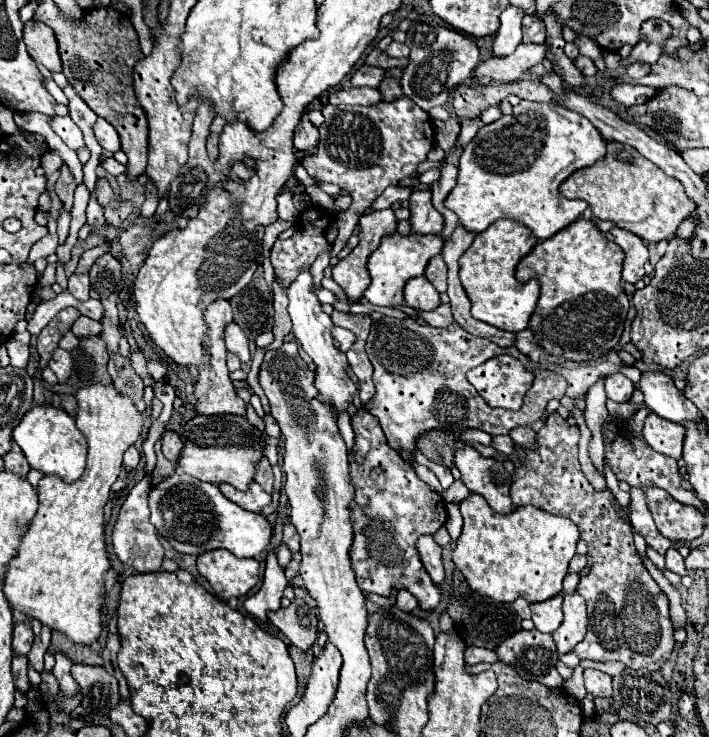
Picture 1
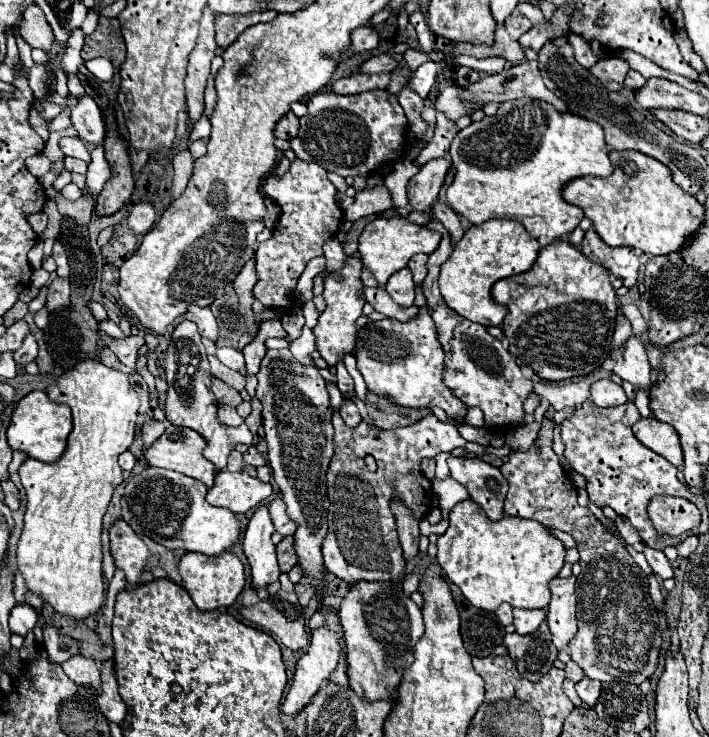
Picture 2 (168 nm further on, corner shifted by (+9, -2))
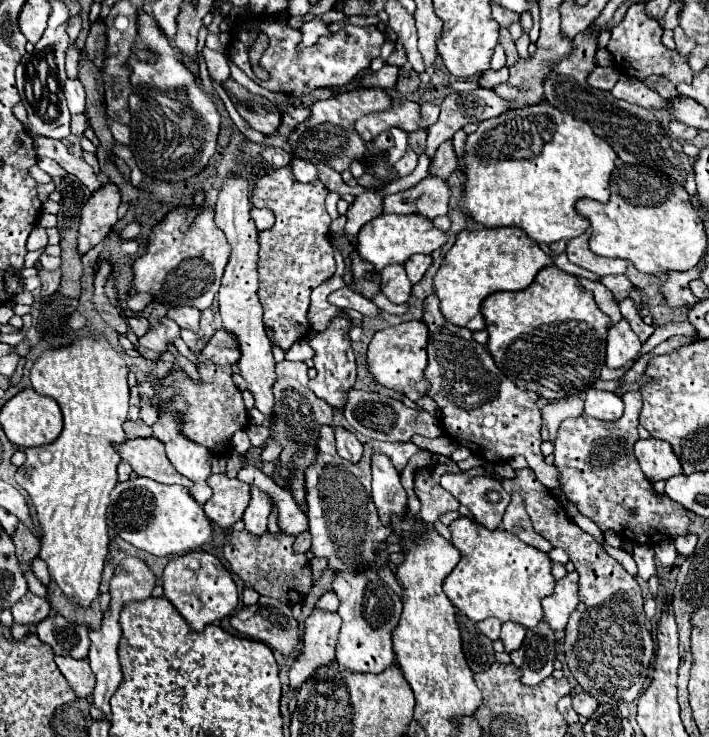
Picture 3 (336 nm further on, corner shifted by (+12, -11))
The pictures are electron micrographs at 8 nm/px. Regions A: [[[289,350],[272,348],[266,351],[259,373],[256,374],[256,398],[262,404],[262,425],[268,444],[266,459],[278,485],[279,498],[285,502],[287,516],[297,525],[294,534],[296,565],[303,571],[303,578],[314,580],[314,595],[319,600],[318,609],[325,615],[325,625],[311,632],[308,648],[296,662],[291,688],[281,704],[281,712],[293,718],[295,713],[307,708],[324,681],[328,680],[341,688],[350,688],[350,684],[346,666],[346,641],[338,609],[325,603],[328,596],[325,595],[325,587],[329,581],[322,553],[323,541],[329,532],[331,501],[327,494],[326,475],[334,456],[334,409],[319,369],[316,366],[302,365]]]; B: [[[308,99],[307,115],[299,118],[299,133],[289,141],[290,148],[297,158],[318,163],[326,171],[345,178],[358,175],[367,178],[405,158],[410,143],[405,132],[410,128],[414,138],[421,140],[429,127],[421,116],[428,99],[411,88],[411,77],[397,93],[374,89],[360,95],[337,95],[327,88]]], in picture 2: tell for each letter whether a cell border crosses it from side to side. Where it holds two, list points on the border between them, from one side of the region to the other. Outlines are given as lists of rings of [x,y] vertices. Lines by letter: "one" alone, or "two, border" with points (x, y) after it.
A: two, border (324, 626), (337, 633), (339, 642), (339, 658), (328, 679)
B: two, border (396, 93), (396, 99), (403, 108), (410, 127)

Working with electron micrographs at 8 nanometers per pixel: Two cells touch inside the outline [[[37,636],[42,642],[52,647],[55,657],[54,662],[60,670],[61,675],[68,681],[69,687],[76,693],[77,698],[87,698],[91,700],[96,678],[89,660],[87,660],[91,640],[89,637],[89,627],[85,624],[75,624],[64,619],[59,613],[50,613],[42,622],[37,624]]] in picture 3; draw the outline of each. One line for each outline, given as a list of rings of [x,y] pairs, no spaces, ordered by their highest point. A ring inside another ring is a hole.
[[[50,613],[37,624],[37,636],[52,647],[55,655],[70,658],[87,658],[91,640],[89,627],[64,619],[59,613]]]
[[[55,655],[54,662],[61,675],[68,681],[69,687],[76,693],[77,698],[91,700],[96,678],[87,658],[76,659],[68,656]]]

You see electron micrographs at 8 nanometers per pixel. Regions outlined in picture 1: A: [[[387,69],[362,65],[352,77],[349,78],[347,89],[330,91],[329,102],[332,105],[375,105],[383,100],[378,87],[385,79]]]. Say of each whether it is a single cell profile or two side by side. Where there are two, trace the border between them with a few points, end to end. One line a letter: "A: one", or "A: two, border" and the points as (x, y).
A: two, border (349, 86), (363, 86), (377, 87)

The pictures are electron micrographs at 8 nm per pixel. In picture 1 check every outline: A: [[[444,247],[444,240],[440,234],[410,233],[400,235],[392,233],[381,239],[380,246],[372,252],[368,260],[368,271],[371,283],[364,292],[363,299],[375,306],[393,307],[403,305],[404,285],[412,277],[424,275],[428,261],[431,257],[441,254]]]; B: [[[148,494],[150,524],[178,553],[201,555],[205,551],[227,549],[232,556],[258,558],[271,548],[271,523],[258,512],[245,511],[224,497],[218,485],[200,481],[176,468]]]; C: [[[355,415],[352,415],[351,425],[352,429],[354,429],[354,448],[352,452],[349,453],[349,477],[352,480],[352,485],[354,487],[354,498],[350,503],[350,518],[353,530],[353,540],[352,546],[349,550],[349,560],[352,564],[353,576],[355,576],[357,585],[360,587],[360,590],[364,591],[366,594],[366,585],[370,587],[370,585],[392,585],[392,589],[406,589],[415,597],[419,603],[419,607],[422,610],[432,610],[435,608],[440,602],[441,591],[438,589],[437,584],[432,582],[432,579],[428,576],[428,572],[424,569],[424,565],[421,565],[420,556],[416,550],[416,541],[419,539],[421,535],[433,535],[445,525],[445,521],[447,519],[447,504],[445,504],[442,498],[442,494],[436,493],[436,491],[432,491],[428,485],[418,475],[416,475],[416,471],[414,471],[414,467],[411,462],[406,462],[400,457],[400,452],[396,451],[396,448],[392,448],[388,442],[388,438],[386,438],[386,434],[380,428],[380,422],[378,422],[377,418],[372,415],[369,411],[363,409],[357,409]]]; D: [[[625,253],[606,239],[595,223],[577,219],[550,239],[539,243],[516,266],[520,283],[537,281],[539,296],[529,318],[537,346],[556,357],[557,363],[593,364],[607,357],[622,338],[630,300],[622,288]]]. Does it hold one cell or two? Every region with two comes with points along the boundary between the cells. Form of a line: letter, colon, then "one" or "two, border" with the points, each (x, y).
A: one
B: one
C: one
D: one

